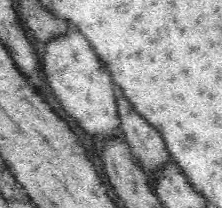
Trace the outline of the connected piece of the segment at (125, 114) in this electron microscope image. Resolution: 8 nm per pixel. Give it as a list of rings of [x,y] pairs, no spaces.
[[[118,90],[116,101],[119,128],[124,133],[126,142],[132,147],[132,153],[138,157],[153,188],[153,178],[172,159],[166,150],[166,141],[158,130],[134,110],[122,90]]]

